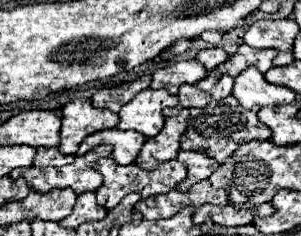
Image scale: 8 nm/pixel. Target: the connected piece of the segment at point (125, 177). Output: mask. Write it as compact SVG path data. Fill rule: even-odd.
M100 158L94 166L102 176L104 176L104 184L96 190L96 198L98 204L112 210L114 206L118 206L118 202L130 194L130 192L140 192L142 198L150 198L150 196L158 196L158 194L166 194L170 190L174 190L184 178L186 178L186 166L178 160L168 160L162 162L160 168L156 170L144 170L138 164L130 164L130 166L120 166L118 162L114 162L112 158Z

